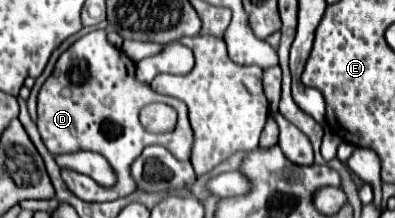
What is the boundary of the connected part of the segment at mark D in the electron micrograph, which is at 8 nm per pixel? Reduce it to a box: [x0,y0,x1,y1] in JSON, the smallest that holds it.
[37,29,193,201]

